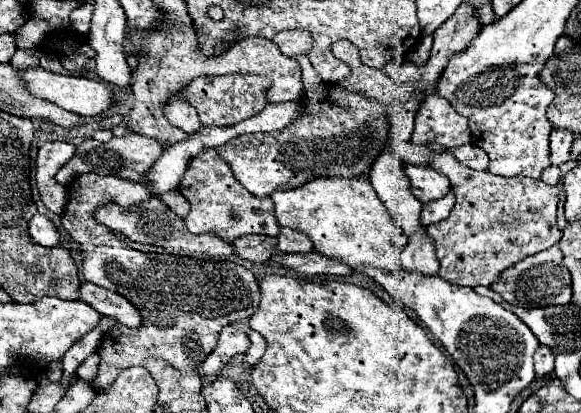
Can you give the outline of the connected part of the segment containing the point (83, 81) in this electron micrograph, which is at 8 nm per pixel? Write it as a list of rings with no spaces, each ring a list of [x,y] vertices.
[[[43,68],[21,70],[21,72],[17,72],[17,76],[23,80],[23,84],[29,90],[29,94],[33,94],[35,98],[49,100],[49,102],[57,104],[59,108],[69,110],[73,114],[95,116],[95,114],[103,114],[105,110],[111,108],[111,90],[101,80],[89,80],[89,78],[75,78],[75,76],[53,74],[53,72],[47,72]]]

